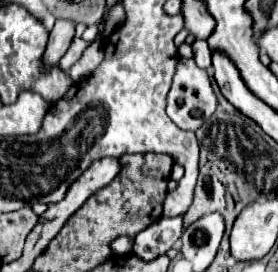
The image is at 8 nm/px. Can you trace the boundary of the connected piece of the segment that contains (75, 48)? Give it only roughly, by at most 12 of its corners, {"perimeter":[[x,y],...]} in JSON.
{"perimeter":[[74,38],[68,52],[60,60],[60,70],[80,60],[88,42]]}

